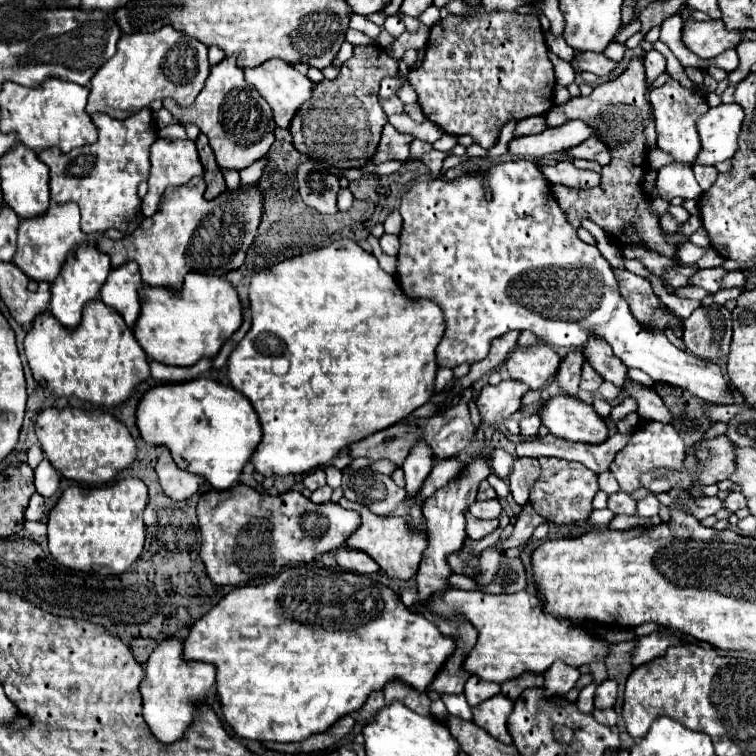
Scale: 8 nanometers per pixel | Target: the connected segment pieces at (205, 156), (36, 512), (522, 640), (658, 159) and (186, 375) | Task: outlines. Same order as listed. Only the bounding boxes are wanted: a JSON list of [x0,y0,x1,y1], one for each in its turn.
[[197,134,225,200],[25,494,43,520],[427,588,611,684],[647,148,673,168],[151,358,213,382]]

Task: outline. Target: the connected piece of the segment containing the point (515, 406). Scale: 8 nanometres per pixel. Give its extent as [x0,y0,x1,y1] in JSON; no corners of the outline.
[477,380,529,422]

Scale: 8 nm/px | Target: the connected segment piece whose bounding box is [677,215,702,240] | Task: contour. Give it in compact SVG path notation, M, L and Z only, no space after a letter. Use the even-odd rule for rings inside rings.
M699 215L691 216L689 220L682 225L680 224L677 232L679 232L685 239L689 240L690 236L702 225Z

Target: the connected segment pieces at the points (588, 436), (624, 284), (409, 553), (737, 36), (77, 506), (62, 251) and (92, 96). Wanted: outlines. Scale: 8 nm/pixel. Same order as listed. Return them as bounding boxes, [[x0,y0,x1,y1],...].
[[539,396,609,444],[613,268,681,338],[339,498,427,580],[683,18,745,60],[49,476,147,576],[13,202,125,282],[87,26,209,120]]

